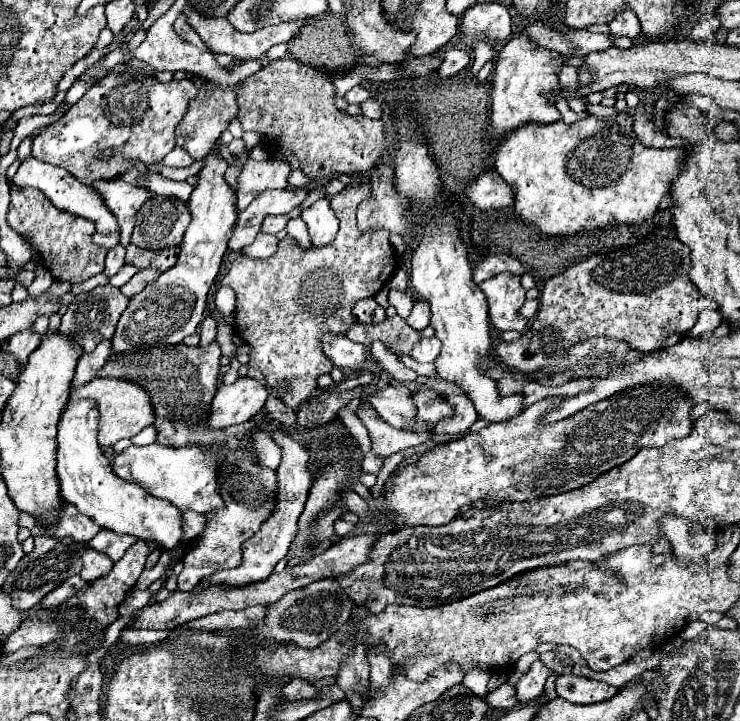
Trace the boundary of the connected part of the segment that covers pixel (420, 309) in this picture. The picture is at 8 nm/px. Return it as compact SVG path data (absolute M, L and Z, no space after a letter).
M425 300L415 302L415 306L407 318L407 324L413 326L415 330L423 330L429 326L429 304Z

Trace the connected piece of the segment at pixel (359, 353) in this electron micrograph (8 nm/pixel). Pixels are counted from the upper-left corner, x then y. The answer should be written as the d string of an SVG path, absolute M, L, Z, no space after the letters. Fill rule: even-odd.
M325 334L323 352L327 358L331 358L333 366L337 366L341 370L365 368L365 360L367 360L365 346L351 342L349 338L345 338L341 334Z

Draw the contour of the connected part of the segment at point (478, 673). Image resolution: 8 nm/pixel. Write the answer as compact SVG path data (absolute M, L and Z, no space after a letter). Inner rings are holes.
M473 667L469 671L465 671L463 683L467 686L475 695L484 696L487 694L487 685L492 675L490 670L481 670L480 668Z

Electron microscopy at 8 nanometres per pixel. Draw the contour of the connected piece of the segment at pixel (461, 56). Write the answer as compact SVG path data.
M451 48L445 52L445 60L443 64L439 66L437 74L441 78L447 78L447 76L455 76L457 72L461 72L465 66L469 64L469 54L465 50L459 50L459 48Z

